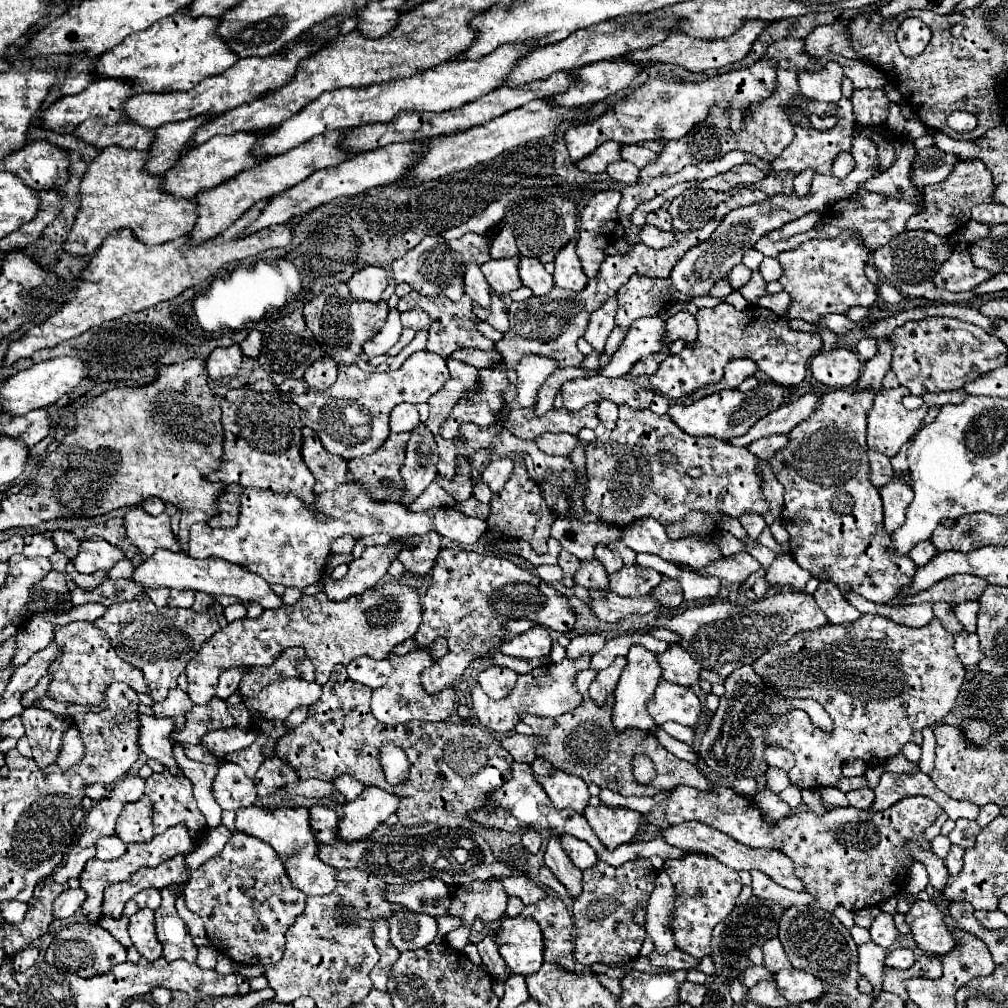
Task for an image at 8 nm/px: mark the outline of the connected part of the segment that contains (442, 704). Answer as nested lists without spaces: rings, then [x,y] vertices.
[[[417,649],[413,653],[395,657],[389,655],[391,665],[395,667],[393,675],[389,677],[387,685],[379,687],[373,691],[373,699],[371,699],[371,711],[373,715],[381,721],[381,723],[405,723],[411,719],[419,719],[419,721],[447,721],[449,715],[455,711],[455,689],[449,687],[437,695],[425,695],[425,691],[421,691],[421,683],[419,683],[419,675],[421,669],[431,667],[433,659],[425,649]]]

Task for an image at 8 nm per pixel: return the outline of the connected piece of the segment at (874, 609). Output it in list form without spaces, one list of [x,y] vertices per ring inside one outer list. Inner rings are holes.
[[[849,595],[847,599],[857,611],[861,613],[871,613],[871,615],[881,615],[887,617],[899,625],[909,625],[909,627],[925,627],[933,619],[933,609],[931,603],[921,603],[921,605],[875,605],[867,599],[861,599],[861,595]]]

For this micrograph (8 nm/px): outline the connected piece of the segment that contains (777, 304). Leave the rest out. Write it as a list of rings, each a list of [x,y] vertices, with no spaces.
[[[781,291],[777,295],[763,295],[763,299],[759,299],[759,305],[765,309],[771,309],[777,315],[783,315],[789,311],[789,301],[791,297],[785,291]]]

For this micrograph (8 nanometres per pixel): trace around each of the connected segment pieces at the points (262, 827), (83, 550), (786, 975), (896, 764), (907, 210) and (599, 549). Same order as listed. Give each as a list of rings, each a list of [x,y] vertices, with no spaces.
[[[249,807],[249,809],[239,809],[235,815],[237,815],[235,827],[241,833],[253,835],[269,843],[277,851],[277,857],[283,861],[283,867],[293,887],[305,891],[305,895],[327,895],[335,889],[337,869],[317,859],[317,843],[309,827],[309,811],[305,807],[277,807],[277,809]]]
[[[89,537],[81,543],[79,553],[73,557],[73,565],[79,573],[109,571],[117,561],[121,561],[121,551],[105,543],[101,537]]]
[[[797,969],[779,971],[775,975],[775,981],[777,981],[779,993],[793,1005],[803,1003],[803,1001],[811,1001],[811,999],[819,999],[825,991],[823,981],[819,981],[811,973],[797,971]]]
[[[895,755],[885,763],[885,771],[891,771],[891,773],[915,773],[915,771],[919,771],[919,767],[917,767],[917,763],[907,761],[903,755]]]
[[[857,189],[851,197],[847,199],[841,199],[837,201],[833,207],[829,207],[819,223],[807,231],[807,233],[799,233],[799,235],[793,235],[789,239],[785,239],[779,242],[773,242],[766,237],[762,237],[756,242],[754,248],[761,251],[767,257],[776,258],[779,253],[783,251],[789,251],[795,249],[797,245],[809,241],[809,239],[829,239],[829,237],[837,237],[845,227],[857,227],[863,231],[863,239],[865,239],[865,245],[875,251],[877,247],[883,247],[885,243],[889,243],[895,235],[899,235],[905,225],[907,225],[907,219],[911,215],[917,215],[925,209],[925,199],[923,195],[919,193],[915,197],[915,201],[907,201],[907,199],[895,199],[895,197],[887,197],[887,195],[881,195],[881,193],[871,193],[871,191],[865,191],[865,189]]]
[[[597,545],[597,547],[595,547],[595,557],[597,557],[605,567],[607,567],[607,571],[609,571],[609,573],[619,571],[619,569],[623,567],[621,557],[619,557],[617,553],[613,553],[607,545]]]

